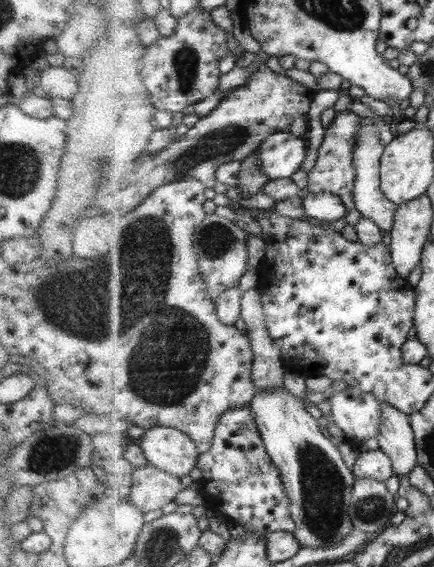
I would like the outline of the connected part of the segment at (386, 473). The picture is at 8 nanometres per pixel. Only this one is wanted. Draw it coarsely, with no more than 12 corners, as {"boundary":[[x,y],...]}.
{"boundary":[[360,450],[356,478],[388,482],[393,459],[383,450]]}

